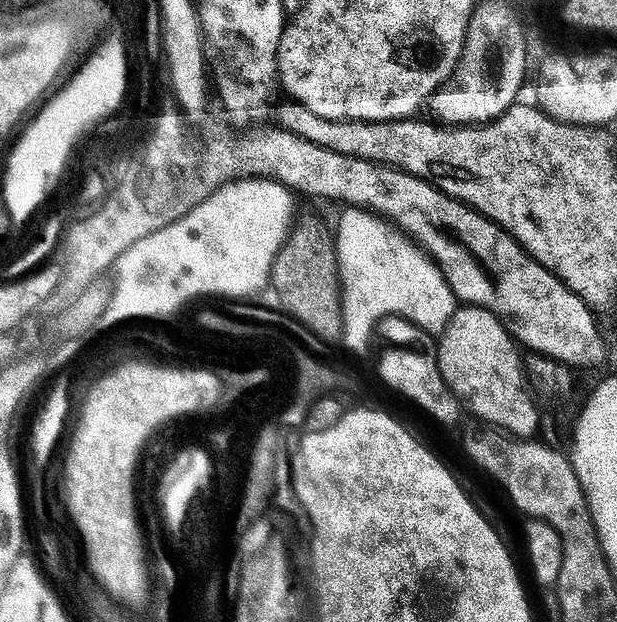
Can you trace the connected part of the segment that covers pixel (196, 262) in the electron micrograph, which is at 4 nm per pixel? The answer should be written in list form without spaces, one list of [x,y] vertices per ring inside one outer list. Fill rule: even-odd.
[[[268,179],[225,184],[183,218],[140,240],[144,256],[140,256],[136,276],[140,276],[140,296],[144,296],[141,314],[151,317],[154,306],[174,302],[191,305],[200,300],[196,292],[239,295],[260,288],[265,276],[271,275],[273,253],[294,232],[295,198],[293,190],[283,184],[268,188]],[[208,212],[216,212],[212,224],[208,224]],[[192,252],[208,252],[208,256],[192,256]]]

